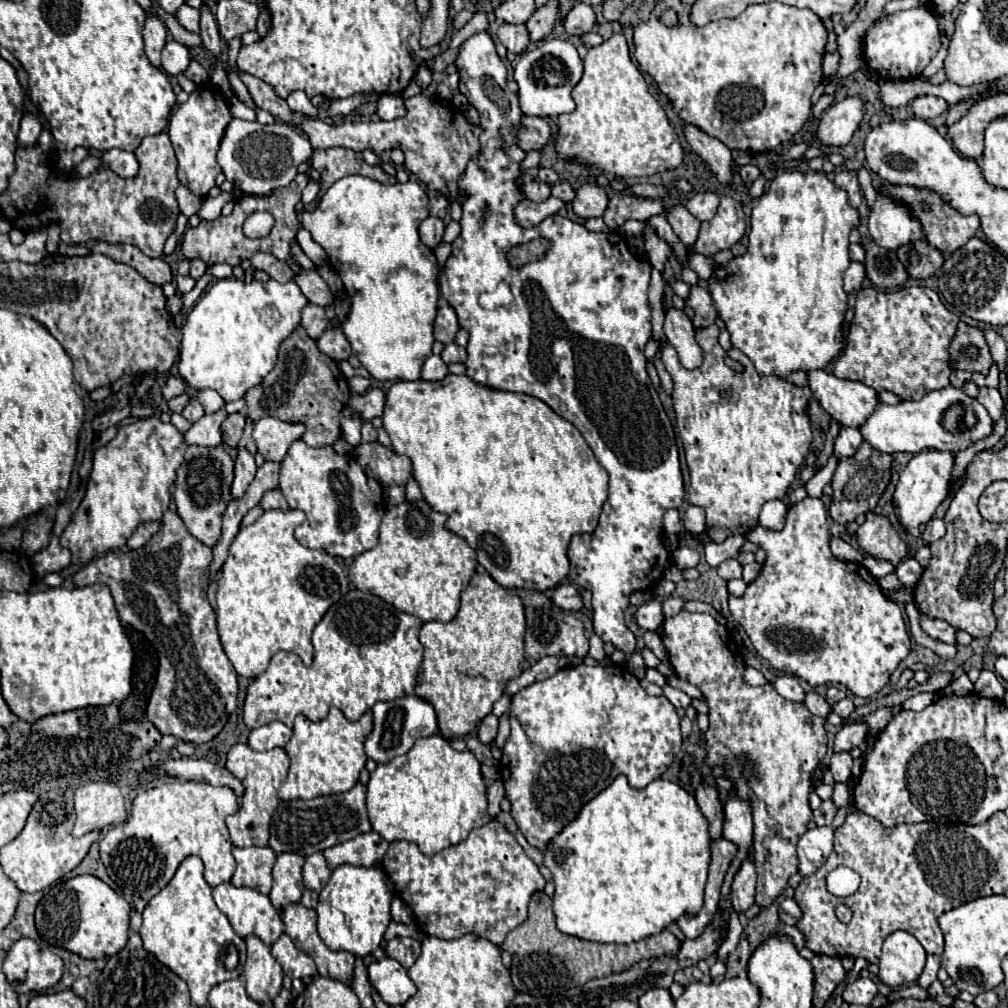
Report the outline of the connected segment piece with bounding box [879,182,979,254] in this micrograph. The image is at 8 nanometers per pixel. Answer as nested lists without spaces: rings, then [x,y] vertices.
[[[885,182],[879,186],[879,192],[897,204],[903,204],[911,212],[911,216],[921,224],[921,228],[925,232],[925,240],[933,248],[937,248],[945,254],[955,252],[957,248],[961,248],[961,244],[967,244],[967,240],[973,238],[977,228],[979,228],[979,216],[977,214],[965,216],[965,214],[957,212],[947,200],[943,200],[941,194],[937,194],[929,188],[915,188],[915,186],[901,186],[901,184],[887,184]]]

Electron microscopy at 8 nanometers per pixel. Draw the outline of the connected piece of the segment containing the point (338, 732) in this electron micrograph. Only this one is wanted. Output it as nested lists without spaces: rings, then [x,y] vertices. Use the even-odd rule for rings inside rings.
[[[331,708],[327,718],[321,722],[311,722],[305,716],[297,716],[293,736],[285,744],[285,752],[291,758],[291,768],[285,784],[279,790],[279,798],[299,800],[351,790],[359,782],[359,772],[365,768],[367,762],[365,740],[371,734],[371,728],[373,728],[371,710],[367,710],[357,722],[349,722],[337,708]]]

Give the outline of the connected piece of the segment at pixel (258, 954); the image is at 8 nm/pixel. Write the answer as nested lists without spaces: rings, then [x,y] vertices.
[[[247,936],[247,962],[243,968],[247,994],[259,1004],[269,1002],[281,990],[283,970],[281,964],[271,956],[271,946],[257,936]]]

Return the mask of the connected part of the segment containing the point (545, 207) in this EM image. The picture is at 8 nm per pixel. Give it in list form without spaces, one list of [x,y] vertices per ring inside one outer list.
[[[551,196],[545,202],[539,202],[539,204],[535,204],[531,200],[521,200],[515,206],[513,214],[515,214],[515,220],[517,220],[519,226],[533,228],[533,226],[539,226],[545,218],[557,214],[561,208],[565,208],[565,204],[561,200],[557,200],[557,198]]]

